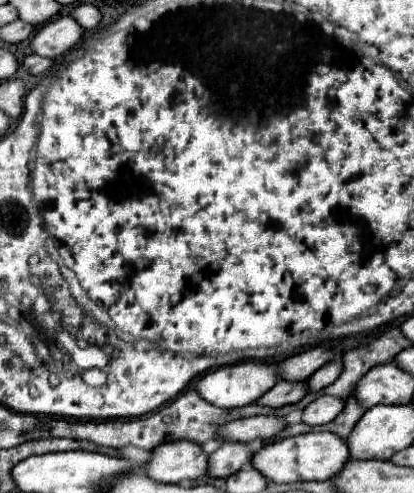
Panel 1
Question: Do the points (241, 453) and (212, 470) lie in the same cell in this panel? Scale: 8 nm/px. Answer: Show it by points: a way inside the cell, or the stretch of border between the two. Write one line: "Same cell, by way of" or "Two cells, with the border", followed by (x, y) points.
Same cell, by way of (226, 458)

